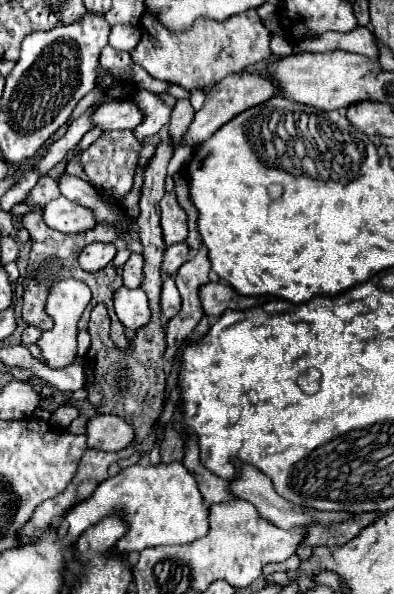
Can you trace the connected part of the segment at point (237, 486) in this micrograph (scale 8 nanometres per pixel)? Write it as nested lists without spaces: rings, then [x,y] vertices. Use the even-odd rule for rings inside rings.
[[[236,464],[236,468],[240,468],[240,476],[236,476],[236,480],[230,482],[232,492],[236,492],[236,498],[254,504],[262,518],[266,518],[268,522],[272,522],[272,524],[276,524],[276,526],[280,526],[284,530],[290,530],[290,528],[296,528],[296,526],[306,526],[306,524],[310,526],[310,524],[342,522],[342,520],[352,516],[348,512],[316,512],[312,508],[304,508],[304,506],[292,504],[292,502],[288,502],[288,500],[284,500],[282,496],[276,494],[276,490],[272,486],[272,480],[268,480],[268,476],[264,476],[258,468],[252,468],[248,464]]]

